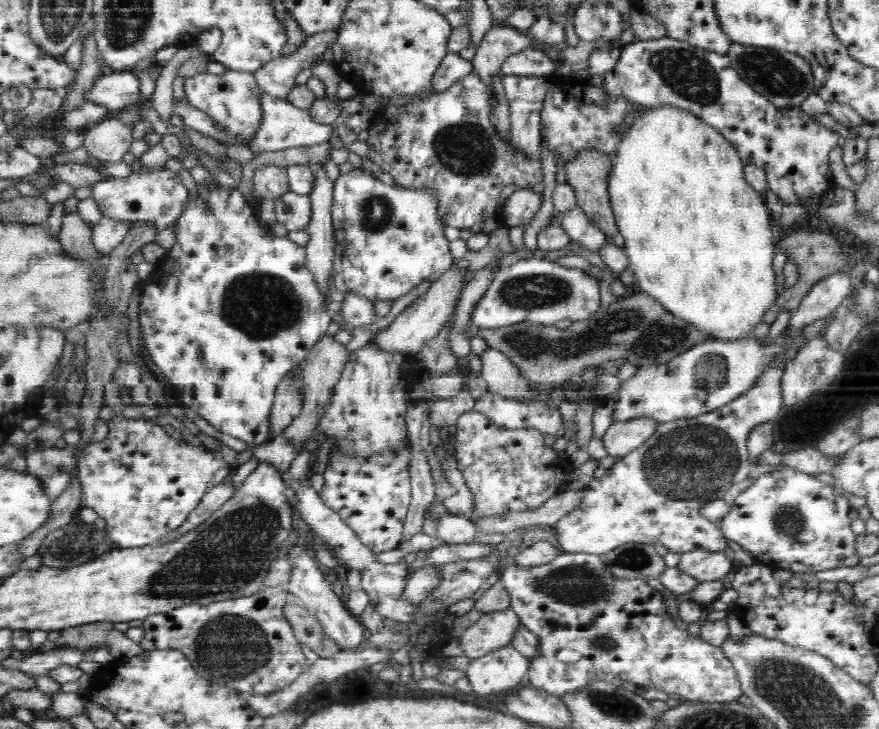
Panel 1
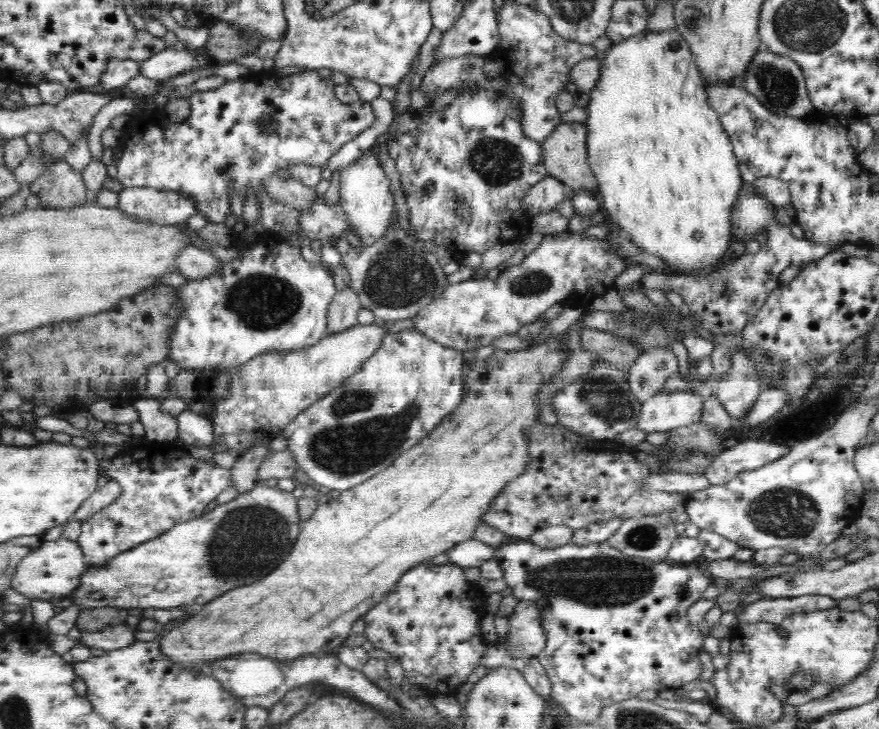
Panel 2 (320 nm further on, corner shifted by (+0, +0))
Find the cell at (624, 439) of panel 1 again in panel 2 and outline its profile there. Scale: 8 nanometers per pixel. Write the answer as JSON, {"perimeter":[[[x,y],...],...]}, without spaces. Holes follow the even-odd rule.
{"perimeter":[[[660,390],[652,398],[641,403],[640,412],[636,416],[636,430],[643,430],[646,434],[651,432],[665,432],[676,426],[684,426],[690,422],[701,420],[704,398],[696,393],[674,391],[665,393]]]}

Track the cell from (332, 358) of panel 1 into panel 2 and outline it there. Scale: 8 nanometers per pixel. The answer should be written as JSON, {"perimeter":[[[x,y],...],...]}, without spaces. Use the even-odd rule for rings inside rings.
{"perimeter":[[[351,287],[338,291],[333,299],[327,313],[326,337],[340,334],[358,325],[357,317],[362,309]]]}

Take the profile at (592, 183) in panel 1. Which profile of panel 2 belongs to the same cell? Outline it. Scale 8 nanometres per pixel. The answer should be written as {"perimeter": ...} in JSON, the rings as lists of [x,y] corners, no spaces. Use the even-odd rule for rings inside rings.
{"perimeter":[[[562,123],[554,133],[541,143],[543,146],[543,164],[553,177],[566,188],[574,189],[575,192],[586,193],[596,197],[600,194],[599,183],[588,162],[588,129],[586,124]]]}

